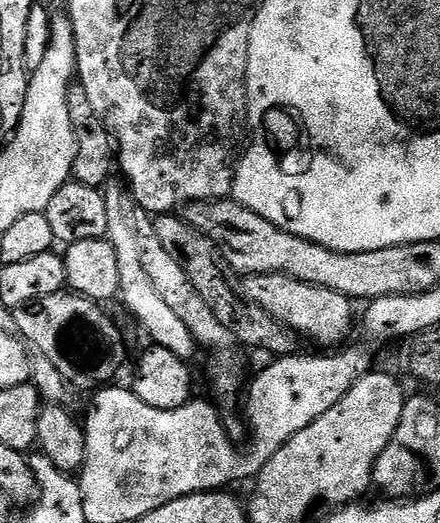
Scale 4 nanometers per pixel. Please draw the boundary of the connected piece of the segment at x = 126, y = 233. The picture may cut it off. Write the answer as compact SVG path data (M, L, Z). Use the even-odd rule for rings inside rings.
M110 183L104 189L103 195L107 206L107 226L109 227L107 239L115 250L115 258L119 258L119 286L121 287L119 300L125 303L130 314L145 327L146 334L153 339L150 341L156 347L171 350L171 354L175 354L180 360L192 361L193 351L198 351L199 345L193 340L191 330L187 330L187 326L183 326L183 318L177 317L174 311L163 302L163 298L159 298L159 293L155 291L155 285L150 282L147 273L143 271L133 218L130 209L125 209L127 196L122 185L118 184ZM120 187L123 193L121 193Z

